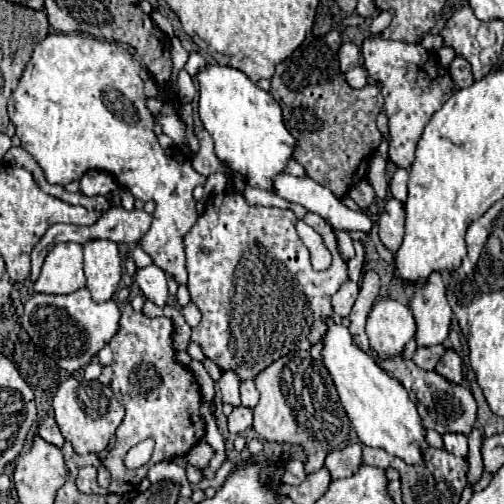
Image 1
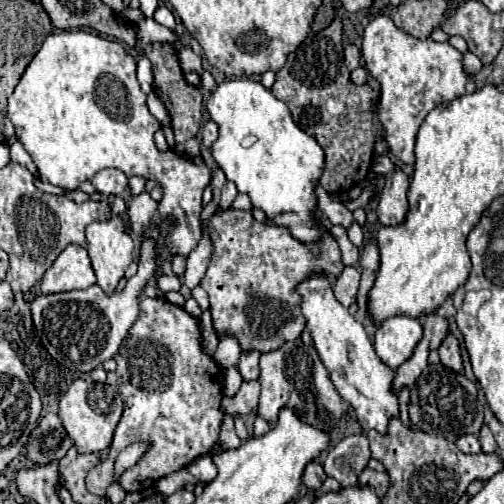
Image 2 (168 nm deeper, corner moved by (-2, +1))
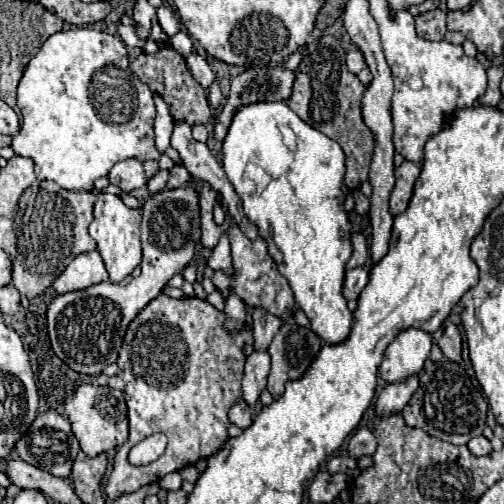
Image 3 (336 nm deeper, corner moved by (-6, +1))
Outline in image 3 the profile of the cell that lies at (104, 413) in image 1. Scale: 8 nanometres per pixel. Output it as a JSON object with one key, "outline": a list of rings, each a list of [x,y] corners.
{"outline":[[[82,384],[78,386],[74,398],[66,404],[66,414],[72,424],[72,432],[80,442],[86,456],[98,456],[102,452],[114,450],[128,440],[128,414],[124,404],[124,394],[108,386]]]}

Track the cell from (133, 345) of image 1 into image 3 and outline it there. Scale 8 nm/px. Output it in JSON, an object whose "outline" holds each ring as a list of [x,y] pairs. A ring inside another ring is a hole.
{"outline":[[[164,294],[156,296],[130,322],[118,354],[120,374],[126,382],[124,398],[130,418],[130,438],[118,448],[112,472],[102,486],[102,492],[110,500],[158,482],[162,476],[196,464],[202,458],[210,458],[228,440],[228,410],[242,398],[240,380],[246,360],[242,346],[252,342],[252,332],[244,328],[230,336],[224,332],[222,324],[224,314],[206,300],[174,300]],[[154,432],[168,436],[166,452],[148,466],[128,464],[128,450]]]}

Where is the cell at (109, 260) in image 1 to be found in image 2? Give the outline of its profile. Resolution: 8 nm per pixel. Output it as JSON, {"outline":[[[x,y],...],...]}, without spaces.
{"outline":[[[114,216],[104,222],[92,222],[86,228],[88,254],[98,278],[98,286],[104,292],[114,292],[126,268],[134,262],[134,240],[128,232],[128,224]]]}

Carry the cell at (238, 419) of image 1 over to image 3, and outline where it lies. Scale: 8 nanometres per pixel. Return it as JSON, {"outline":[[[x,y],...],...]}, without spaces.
{"outline":[[[252,352],[246,358],[244,378],[242,378],[242,398],[248,406],[256,406],[260,392],[266,388],[270,372],[270,356],[268,352]]]}

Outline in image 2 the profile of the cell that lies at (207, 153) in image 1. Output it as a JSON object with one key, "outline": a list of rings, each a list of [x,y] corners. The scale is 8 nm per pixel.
{"outline":[[[208,120],[200,134],[202,134],[202,144],[204,146],[212,146],[216,142],[216,138],[218,138],[218,126],[212,120]]]}

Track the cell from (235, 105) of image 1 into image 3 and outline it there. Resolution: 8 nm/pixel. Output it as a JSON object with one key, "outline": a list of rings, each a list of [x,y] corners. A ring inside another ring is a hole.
{"outline":[[[256,102],[234,112],[232,124],[222,144],[222,166],[234,190],[242,198],[246,216],[260,228],[260,236],[268,242],[270,256],[276,260],[280,274],[290,282],[296,302],[308,316],[312,330],[322,338],[324,344],[342,344],[344,340],[348,340],[354,314],[348,310],[342,296],[342,282],[344,266],[352,254],[352,246],[348,236],[350,222],[348,214],[344,212],[348,188],[342,184],[346,170],[342,148],[322,132],[302,122],[286,102]],[[278,126],[290,126],[294,130],[298,138],[296,152],[284,146]]]}

